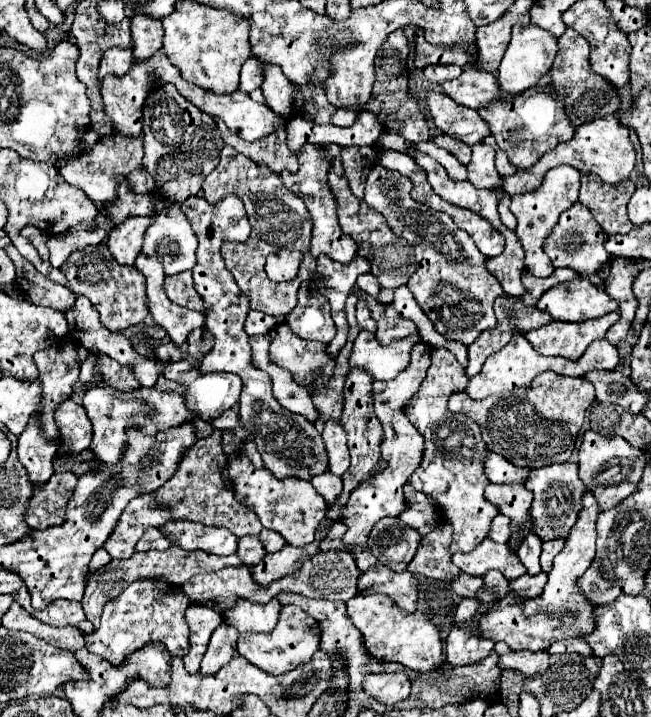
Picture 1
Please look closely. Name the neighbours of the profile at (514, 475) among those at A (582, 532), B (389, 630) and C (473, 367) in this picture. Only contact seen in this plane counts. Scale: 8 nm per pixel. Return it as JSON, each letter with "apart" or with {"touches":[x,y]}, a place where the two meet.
{"A":"apart","B":"apart","C":"apart"}

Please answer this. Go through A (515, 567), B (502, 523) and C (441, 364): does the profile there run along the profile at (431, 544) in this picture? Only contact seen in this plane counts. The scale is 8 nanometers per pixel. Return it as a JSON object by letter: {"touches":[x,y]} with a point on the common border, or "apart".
{"A":{"touches":[454,564]},"B":"apart","C":{"touches":[451,534]}}

